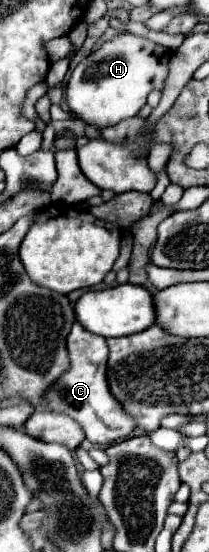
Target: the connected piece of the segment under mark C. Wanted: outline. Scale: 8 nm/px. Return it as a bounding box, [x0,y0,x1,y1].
[40,323,132,445]

